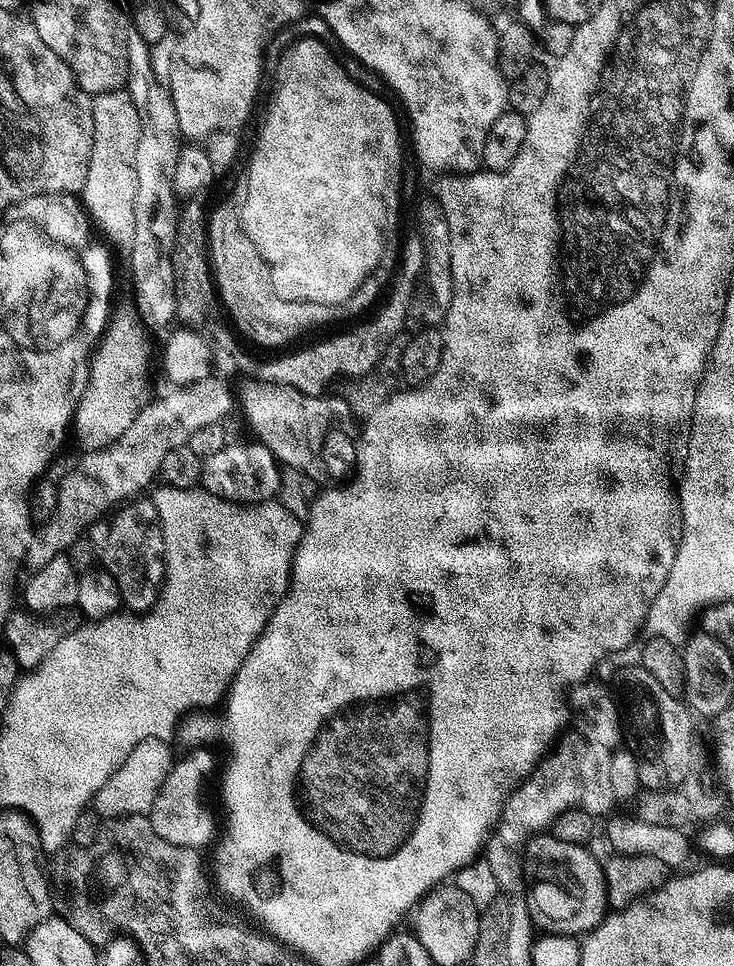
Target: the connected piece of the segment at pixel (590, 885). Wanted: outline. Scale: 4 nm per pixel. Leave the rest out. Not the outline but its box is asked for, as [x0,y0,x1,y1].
[524,834,608,937]

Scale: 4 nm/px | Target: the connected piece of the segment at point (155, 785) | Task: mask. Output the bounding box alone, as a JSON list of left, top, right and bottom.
[92,738,174,820]

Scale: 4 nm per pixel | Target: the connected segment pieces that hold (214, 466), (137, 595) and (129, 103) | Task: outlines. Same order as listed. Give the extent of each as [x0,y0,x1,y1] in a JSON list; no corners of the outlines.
[[202,442,282,504],[102,498,164,614],[82,90,140,246]]

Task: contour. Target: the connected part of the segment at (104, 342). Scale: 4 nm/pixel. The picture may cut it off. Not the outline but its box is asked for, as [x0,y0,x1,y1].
[74,323,148,452]

